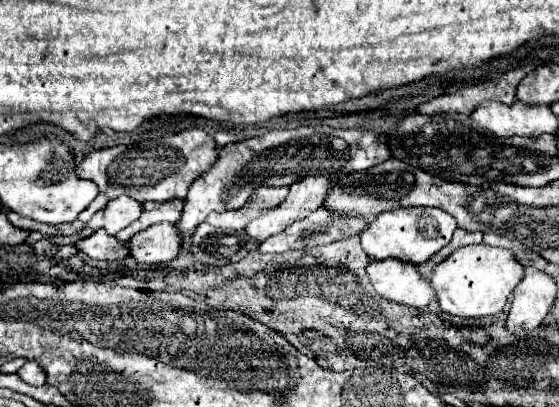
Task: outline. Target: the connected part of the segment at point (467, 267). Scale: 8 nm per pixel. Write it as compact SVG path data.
M480 243L460 247L448 259L438 263L430 283L444 313L458 317L488 317L502 313L510 293L522 281L522 277L524 267L514 259L512 251Z

